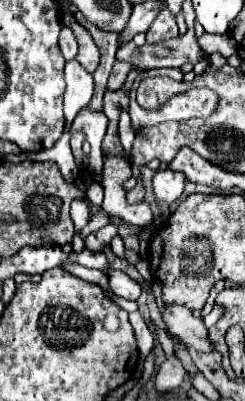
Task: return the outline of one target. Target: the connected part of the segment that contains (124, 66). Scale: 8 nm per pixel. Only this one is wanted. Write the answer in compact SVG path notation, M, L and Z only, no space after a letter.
M115 61L113 71L111 71L111 75L109 75L107 89L109 89L109 91L117 91L117 89L125 83L127 73L129 73L131 69L133 69L133 65L131 65L131 63L125 63L125 61Z

